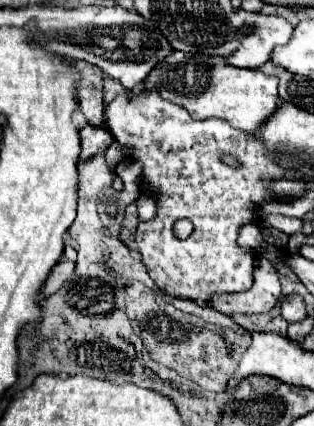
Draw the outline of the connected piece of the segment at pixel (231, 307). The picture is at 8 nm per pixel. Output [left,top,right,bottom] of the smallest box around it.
[209,258,281,314]

